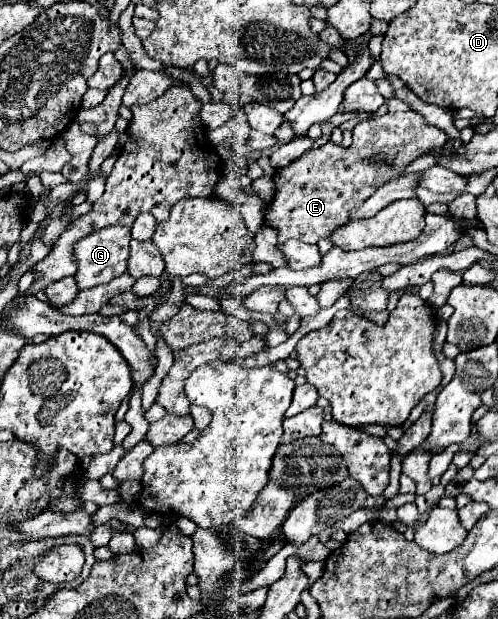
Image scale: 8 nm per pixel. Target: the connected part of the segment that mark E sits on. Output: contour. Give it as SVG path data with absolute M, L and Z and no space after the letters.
M397 97L385 99L387 113L371 121L361 121L353 129L353 145L343 149L325 143L321 149L307 151L291 165L275 173L275 197L267 211L267 225L279 233L279 243L299 239L303 243L317 243L329 237L337 227L345 225L349 213L357 209L375 189L399 175L405 167L423 155L427 149L443 147L449 135L415 113Z

